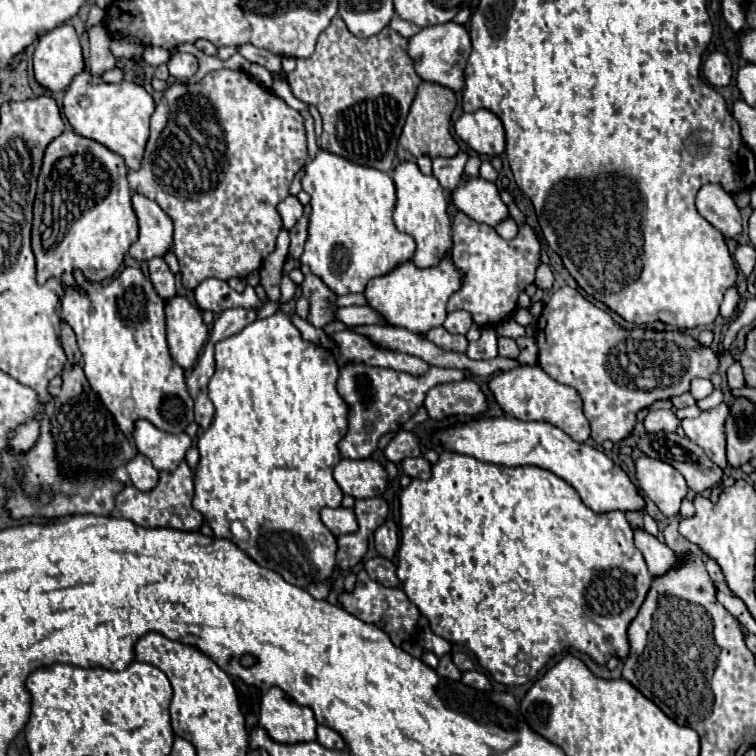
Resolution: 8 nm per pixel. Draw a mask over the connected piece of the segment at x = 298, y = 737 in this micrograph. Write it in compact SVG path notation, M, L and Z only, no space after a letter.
M270 688L260 704L260 726L274 742L298 744L316 740L316 720L308 706L292 702L280 688Z

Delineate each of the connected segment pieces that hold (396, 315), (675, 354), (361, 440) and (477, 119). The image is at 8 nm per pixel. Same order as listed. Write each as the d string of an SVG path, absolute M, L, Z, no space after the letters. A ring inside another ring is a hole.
M444 258L436 268L416 268L412 260L394 268L390 274L372 278L364 290L364 298L372 310L390 326L400 326L416 334L428 334L432 328L442 326L446 320L446 302L452 292L460 288L460 272L454 268L452 258Z
M564 286L550 296L536 322L534 338L538 344L538 366L556 382L578 390L584 404L584 416L588 418L592 428L592 440L596 444L602 444L604 440L620 442L622 438L632 434L638 410L648 408L656 400L670 400L688 392L694 378L710 378L714 372L718 372L720 366L718 354L712 348L702 346L690 334L682 330L658 332L652 328L626 330L618 326L608 312L588 302L578 290L570 286Z
M348 364L340 370L340 380L338 380L338 392L340 396L344 398L344 402L348 404L348 432L346 436L340 440L338 448L340 448L340 454L342 458L370 458L372 452L376 450L378 446L378 440L390 432L390 430L396 430L400 424L408 422L416 410L422 406L424 402L424 396L426 392L436 386L436 384L442 384L442 382L454 382L454 380L464 380L466 378L466 372L462 370L450 370L450 368L436 368L432 366L424 376L412 376L412 374L404 374L404 372L396 372L396 370L390 370L390 368L372 368L372 366L366 366L366 364Z
M476 110L472 114L462 114L454 124L456 134L482 156L500 156L506 146L504 126L496 114L490 110Z

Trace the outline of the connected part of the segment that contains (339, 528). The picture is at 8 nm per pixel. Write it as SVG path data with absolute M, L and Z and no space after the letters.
M324 508L320 512L324 526L334 534L334 536L344 536L344 534L354 534L358 530L358 522L354 516L354 510L350 508Z

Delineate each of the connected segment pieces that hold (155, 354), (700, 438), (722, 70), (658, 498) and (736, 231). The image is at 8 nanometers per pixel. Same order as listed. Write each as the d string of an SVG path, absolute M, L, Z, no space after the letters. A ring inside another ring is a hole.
M128 266L108 284L86 282L80 272L74 272L74 278L88 294L80 296L66 288L60 318L70 324L78 338L82 368L92 390L128 438L132 438L134 424L142 418L164 432L182 434L194 422L194 400L186 390L184 370L170 356L164 300L156 294L150 278L140 268Z
M722 402L716 408L700 412L696 418L684 418L682 428L686 436L696 442L708 458L718 464L720 468L726 468L726 434L724 434L724 422L728 418L728 406Z
M712 52L708 56L708 60L704 62L704 76L706 80L716 86L716 88L724 88L730 84L732 80L732 66L730 60L722 54L722 52Z
M640 456L636 462L636 480L664 516L678 514L680 504L688 494L688 486L676 468L660 460Z
M706 184L700 188L696 196L698 212L722 232L724 238L738 242L742 234L742 220L740 210L734 198L722 190L718 184Z

